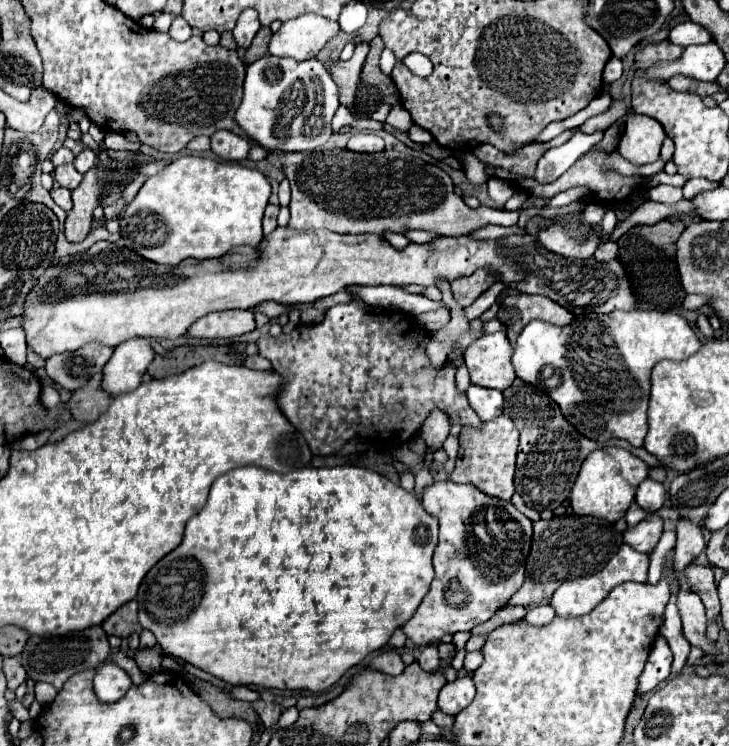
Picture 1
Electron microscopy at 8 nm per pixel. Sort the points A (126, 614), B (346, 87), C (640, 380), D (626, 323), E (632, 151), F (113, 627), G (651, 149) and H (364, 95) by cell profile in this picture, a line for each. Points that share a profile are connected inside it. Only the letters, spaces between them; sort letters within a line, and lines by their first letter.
A F
B
C D
E G
H

